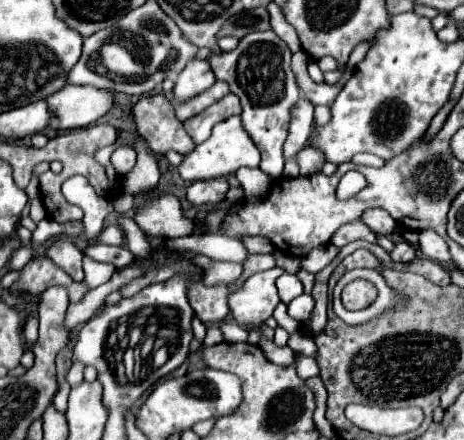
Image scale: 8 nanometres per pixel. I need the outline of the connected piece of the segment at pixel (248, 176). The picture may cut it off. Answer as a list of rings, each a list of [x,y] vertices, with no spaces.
[[[242,167],[235,173],[245,193],[247,202],[256,203],[268,193],[271,186],[270,177],[260,168]]]

